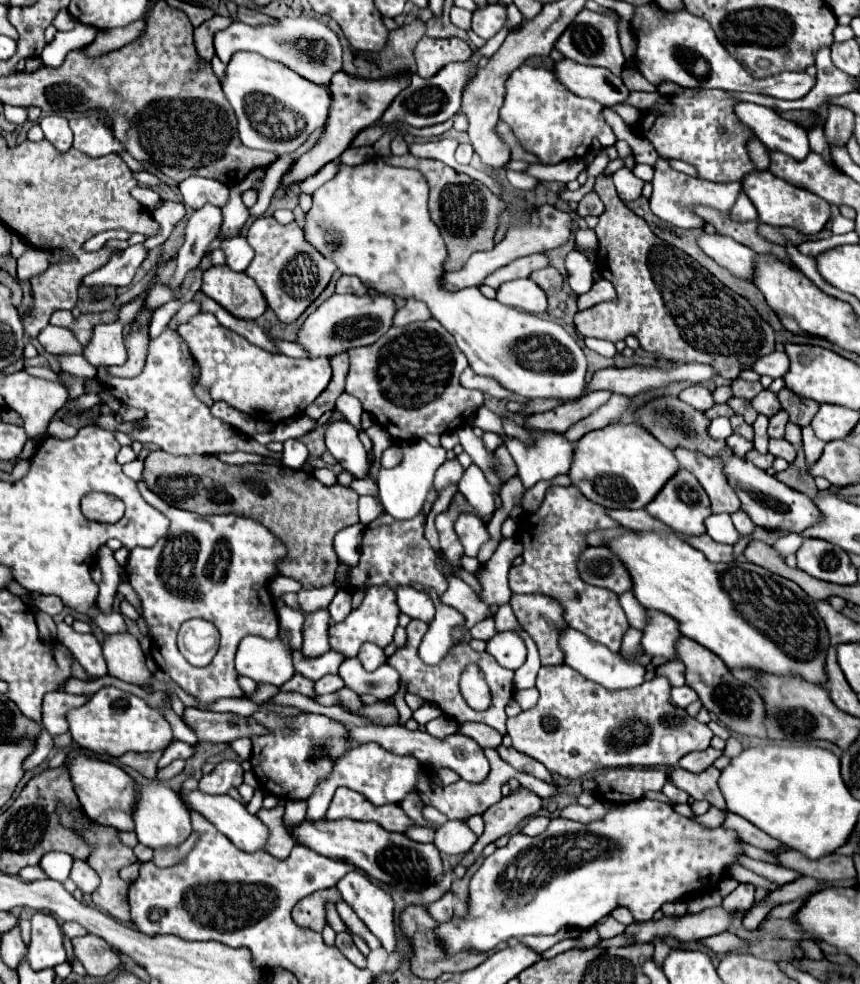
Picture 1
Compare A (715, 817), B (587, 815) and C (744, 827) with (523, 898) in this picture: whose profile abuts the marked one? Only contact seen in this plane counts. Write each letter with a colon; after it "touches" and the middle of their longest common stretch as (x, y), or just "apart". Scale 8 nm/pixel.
A: touches (703, 824)
B: touches (582, 822)
C: touches (732, 830)

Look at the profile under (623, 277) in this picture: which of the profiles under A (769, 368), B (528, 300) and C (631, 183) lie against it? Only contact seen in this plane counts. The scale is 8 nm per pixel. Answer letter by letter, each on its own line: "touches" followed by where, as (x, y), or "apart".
A: touches (759, 356)
B: apart
C: touches (617, 191)

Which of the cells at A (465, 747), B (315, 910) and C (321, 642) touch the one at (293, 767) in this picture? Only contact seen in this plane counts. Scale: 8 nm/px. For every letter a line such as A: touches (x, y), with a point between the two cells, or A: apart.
A: touches (351, 737)
B: apart
C: apart

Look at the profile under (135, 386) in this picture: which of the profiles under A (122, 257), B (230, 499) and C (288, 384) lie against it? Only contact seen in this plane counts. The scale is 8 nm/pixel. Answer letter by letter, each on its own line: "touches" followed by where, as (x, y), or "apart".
A: apart
B: touches (186, 454)
C: touches (187, 345)

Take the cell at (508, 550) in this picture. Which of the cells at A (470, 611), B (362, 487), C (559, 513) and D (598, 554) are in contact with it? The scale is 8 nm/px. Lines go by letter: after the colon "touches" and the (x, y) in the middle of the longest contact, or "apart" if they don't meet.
A: touches (481, 600)
B: apart
C: touches (508, 581)
D: apart

